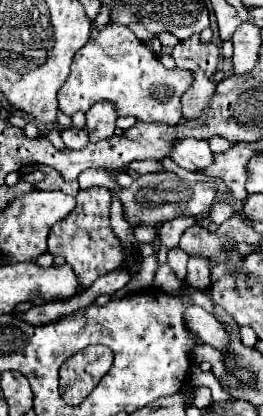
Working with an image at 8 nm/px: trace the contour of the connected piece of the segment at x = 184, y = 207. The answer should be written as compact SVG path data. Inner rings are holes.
M86 170L84 174L80 174L78 178L80 188L88 188L88 186L102 186L106 190L110 190L112 194L116 194L122 202L124 208L124 218L130 224L130 228L136 226L160 226L168 220L174 220L178 216L194 216L200 218L202 214L206 214L210 210L210 206L214 204L216 198L216 188L210 182L182 182L174 172L154 172L154 174L144 174L138 176L132 186L122 188L118 186L110 172L106 170Z

